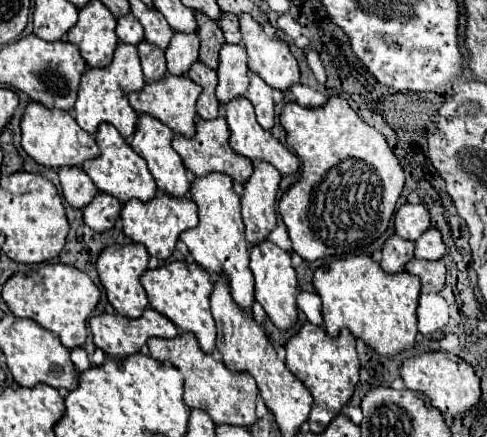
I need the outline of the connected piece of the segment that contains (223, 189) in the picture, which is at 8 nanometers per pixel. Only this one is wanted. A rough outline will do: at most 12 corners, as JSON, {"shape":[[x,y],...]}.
{"shape":[[222,173],[190,189],[200,223],[180,235],[196,265],[224,275],[252,313],[240,197]]}

